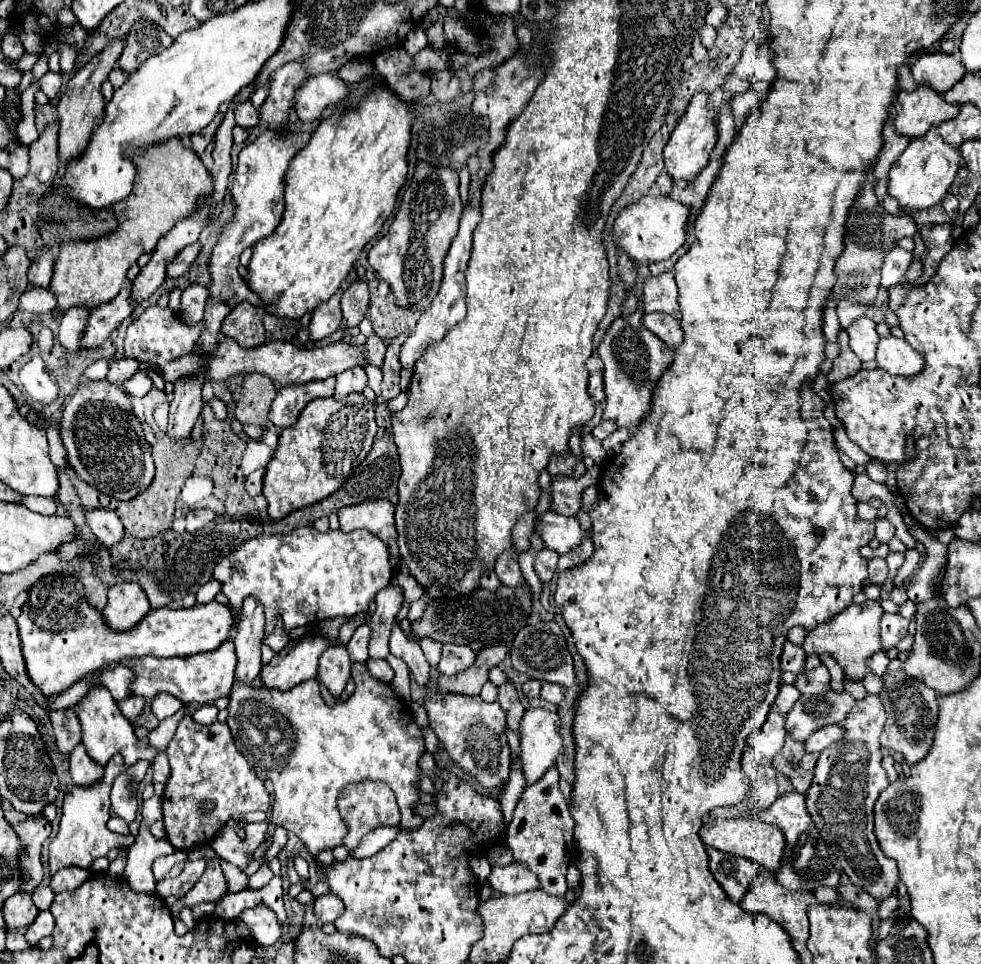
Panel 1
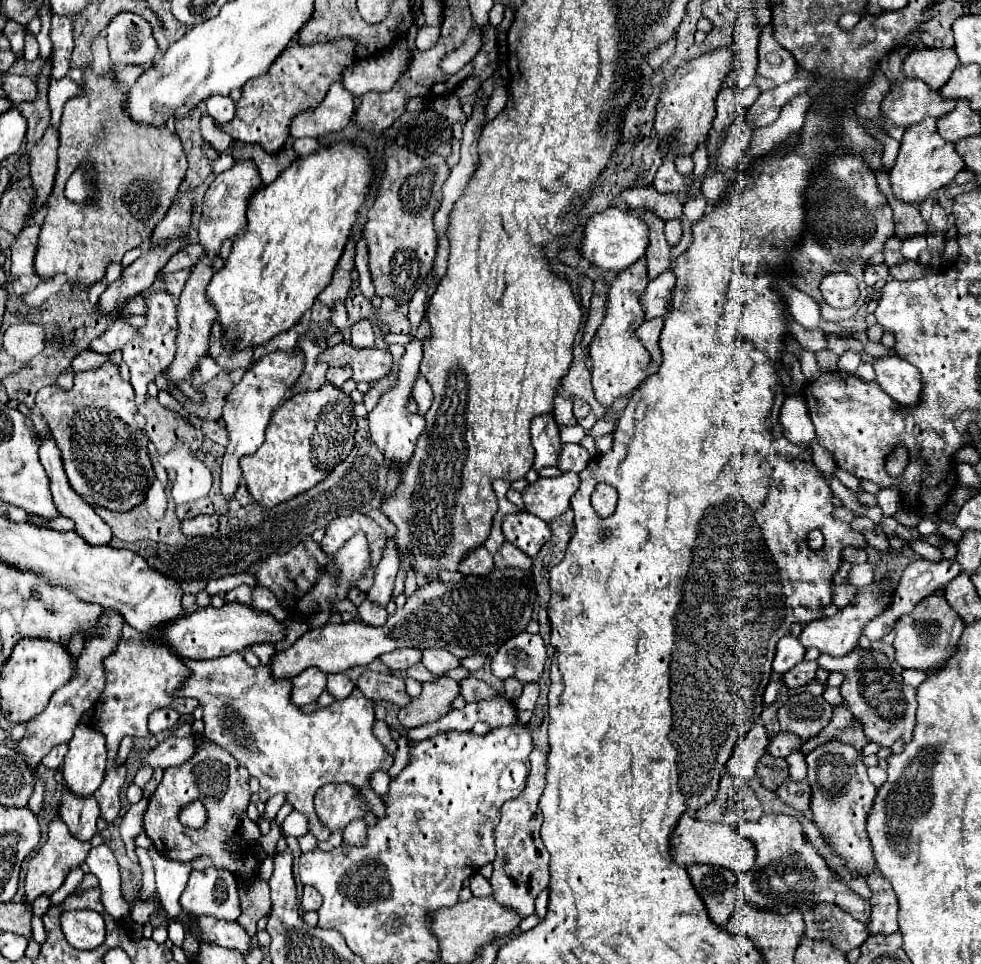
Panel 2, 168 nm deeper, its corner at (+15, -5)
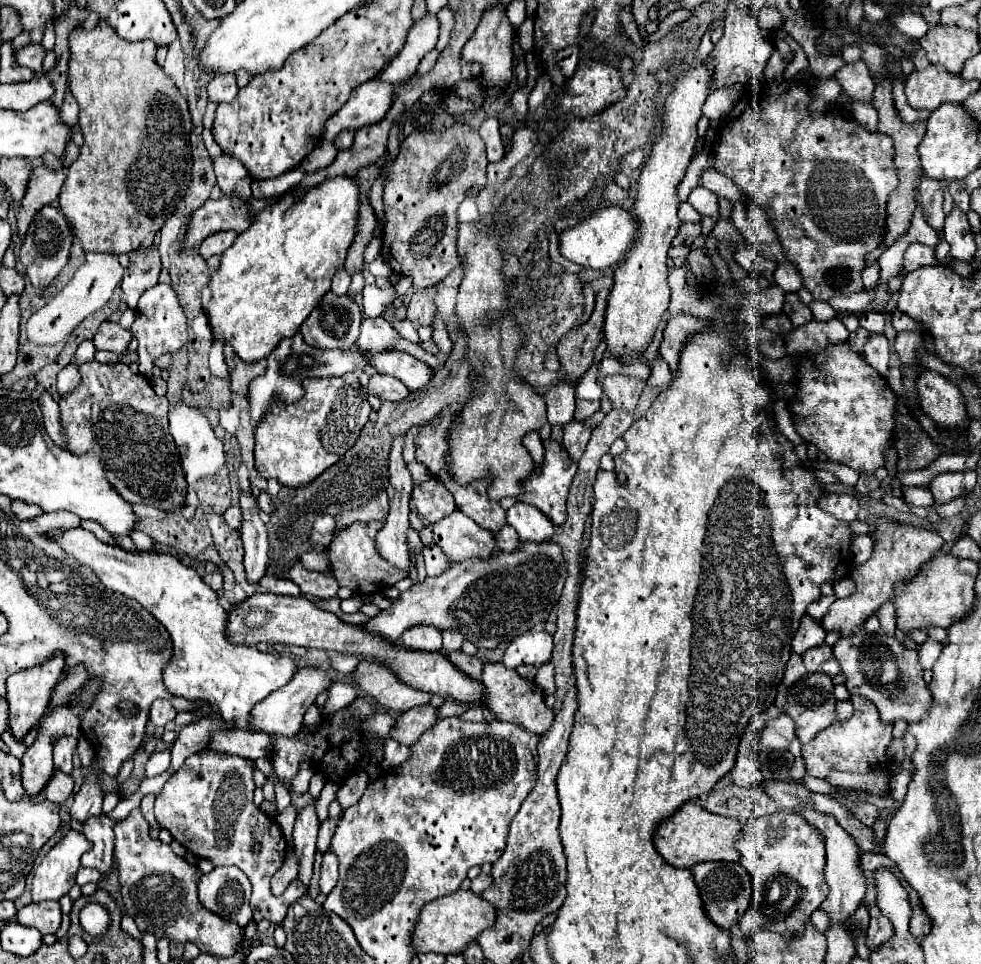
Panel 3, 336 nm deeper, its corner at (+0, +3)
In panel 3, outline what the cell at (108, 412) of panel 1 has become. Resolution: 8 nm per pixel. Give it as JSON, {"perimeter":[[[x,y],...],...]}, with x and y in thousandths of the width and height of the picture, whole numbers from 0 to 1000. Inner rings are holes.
{"perimeter":[[[95,373],[83,378],[81,388],[83,388],[83,400],[78,400],[72,409],[60,415],[62,421],[60,436],[64,438],[64,450],[68,450],[68,467],[74,471],[87,471],[87,469],[101,471],[103,481],[109,490],[109,498],[129,521],[152,523],[168,531],[187,527],[191,517],[191,500],[185,494],[180,463],[172,448],[172,438],[170,438],[172,415],[168,411],[160,411],[156,407],[154,396],[144,388],[136,388],[129,378],[103,378]]]}

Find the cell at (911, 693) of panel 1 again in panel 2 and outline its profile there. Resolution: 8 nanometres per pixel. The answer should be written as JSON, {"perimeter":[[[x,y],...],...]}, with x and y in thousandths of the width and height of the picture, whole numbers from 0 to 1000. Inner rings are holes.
{"perimeter":[[[873,672],[860,683],[836,678],[834,691],[844,697],[862,699],[862,705],[856,712],[858,722],[862,724],[871,745],[879,747],[881,761],[887,770],[893,770],[897,776],[909,776],[913,768],[919,768],[922,772],[930,768],[930,757],[934,753],[934,714],[922,710],[919,701],[909,695],[899,674]]]}

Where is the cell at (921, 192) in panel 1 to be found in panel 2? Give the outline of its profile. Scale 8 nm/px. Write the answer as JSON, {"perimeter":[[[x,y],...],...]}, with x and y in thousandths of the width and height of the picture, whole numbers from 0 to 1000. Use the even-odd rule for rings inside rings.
{"perimeter":[[[944,122],[932,131],[924,133],[922,143],[917,147],[915,164],[903,180],[909,191],[909,201],[915,207],[926,210],[926,212],[938,212],[948,203],[948,199],[952,199],[952,197],[964,193],[968,187],[972,187],[972,183],[981,174],[983,174],[983,168],[977,162],[977,158],[972,156],[972,149],[960,145],[954,139],[954,124]]]}

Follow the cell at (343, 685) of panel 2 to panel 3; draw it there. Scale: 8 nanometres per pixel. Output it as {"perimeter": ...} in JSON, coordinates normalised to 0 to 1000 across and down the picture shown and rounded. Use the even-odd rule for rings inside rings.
{"perimeter":[[[339,707],[335,714],[333,730],[327,734],[327,743],[337,743],[352,732],[356,732],[364,724],[364,714],[356,707]]]}

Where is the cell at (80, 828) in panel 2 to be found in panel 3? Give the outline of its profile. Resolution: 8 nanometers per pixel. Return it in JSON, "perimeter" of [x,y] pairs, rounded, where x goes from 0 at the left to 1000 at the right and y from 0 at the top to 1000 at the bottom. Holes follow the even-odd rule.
{"perimeter":[[[109,846],[91,849],[85,857],[87,869],[95,876],[93,884],[85,886],[83,896],[97,900],[103,905],[103,911],[107,911],[115,902],[115,851]]]}

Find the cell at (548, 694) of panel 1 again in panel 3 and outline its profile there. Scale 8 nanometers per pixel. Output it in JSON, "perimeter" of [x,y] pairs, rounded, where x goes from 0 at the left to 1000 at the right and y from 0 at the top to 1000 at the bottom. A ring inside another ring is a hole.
{"perimeter":[[[558,687],[558,689],[554,689],[547,695],[545,710],[549,710],[556,716],[556,720],[564,720],[566,718],[566,705],[564,705],[564,701],[566,701],[566,693],[564,693],[562,687]]]}

